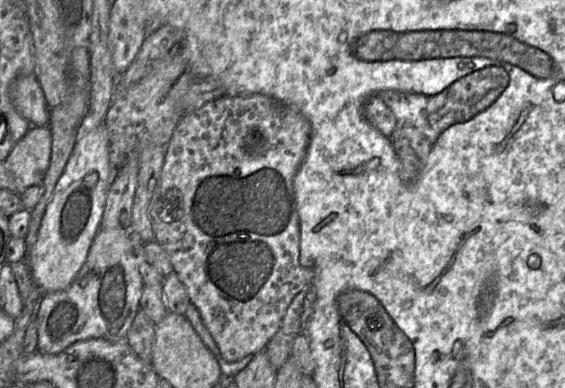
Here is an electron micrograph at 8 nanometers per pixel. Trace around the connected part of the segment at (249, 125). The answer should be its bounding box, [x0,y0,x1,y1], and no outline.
[149,94,314,362]

